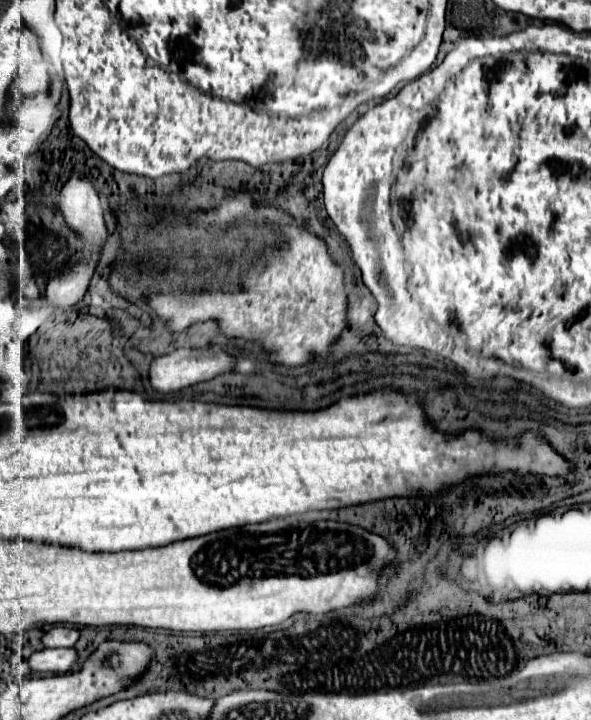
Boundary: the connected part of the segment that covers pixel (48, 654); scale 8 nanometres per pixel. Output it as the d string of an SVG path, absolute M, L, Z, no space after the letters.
M43 649L33 653L27 663L35 673L65 673L77 661L75 649Z

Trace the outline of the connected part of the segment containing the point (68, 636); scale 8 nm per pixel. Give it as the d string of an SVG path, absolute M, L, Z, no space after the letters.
M53 627L43 635L45 647L73 647L79 639L79 629L75 627Z

